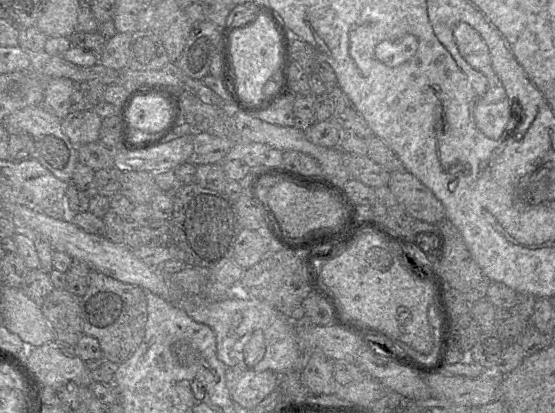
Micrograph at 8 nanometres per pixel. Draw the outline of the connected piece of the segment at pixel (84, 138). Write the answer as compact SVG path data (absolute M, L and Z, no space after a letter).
M86 110L70 112L62 123L65 134L78 147L99 141L102 121L95 110Z

